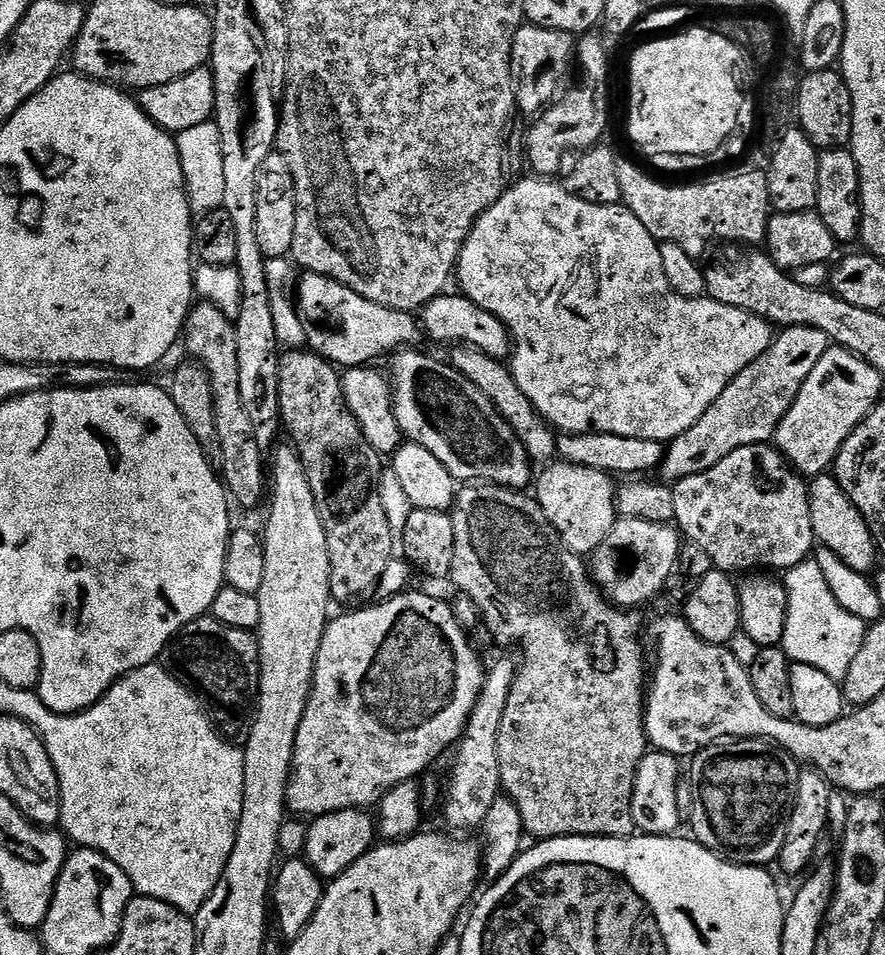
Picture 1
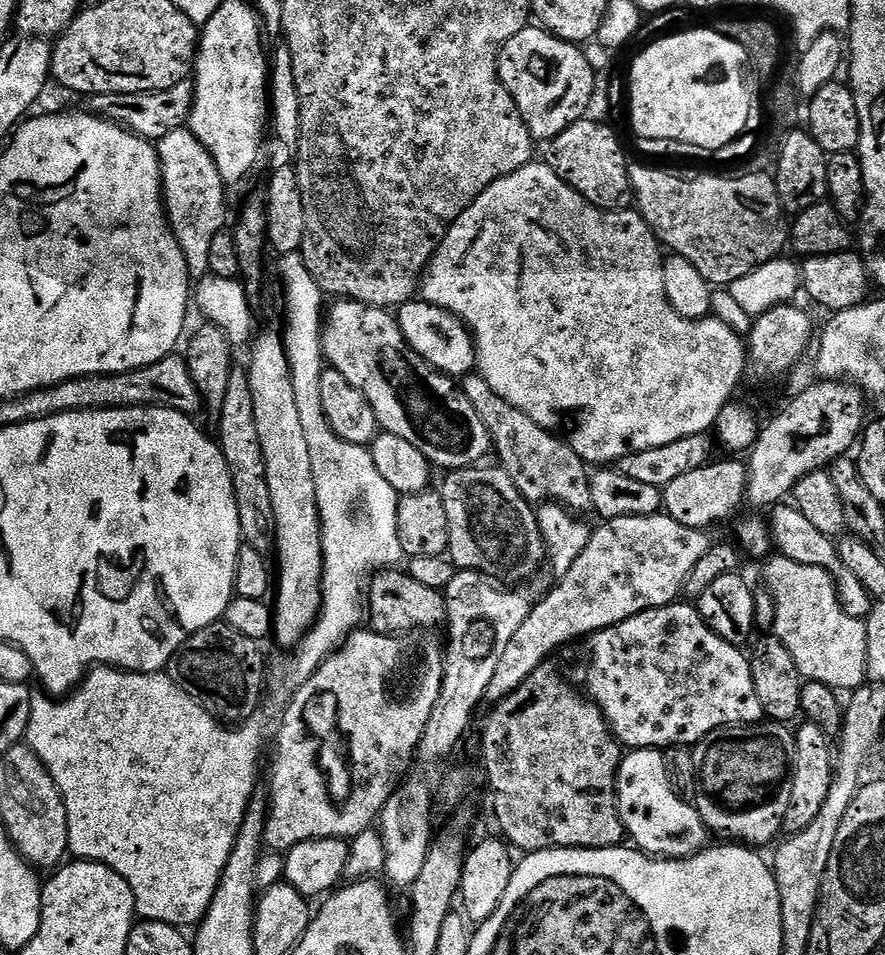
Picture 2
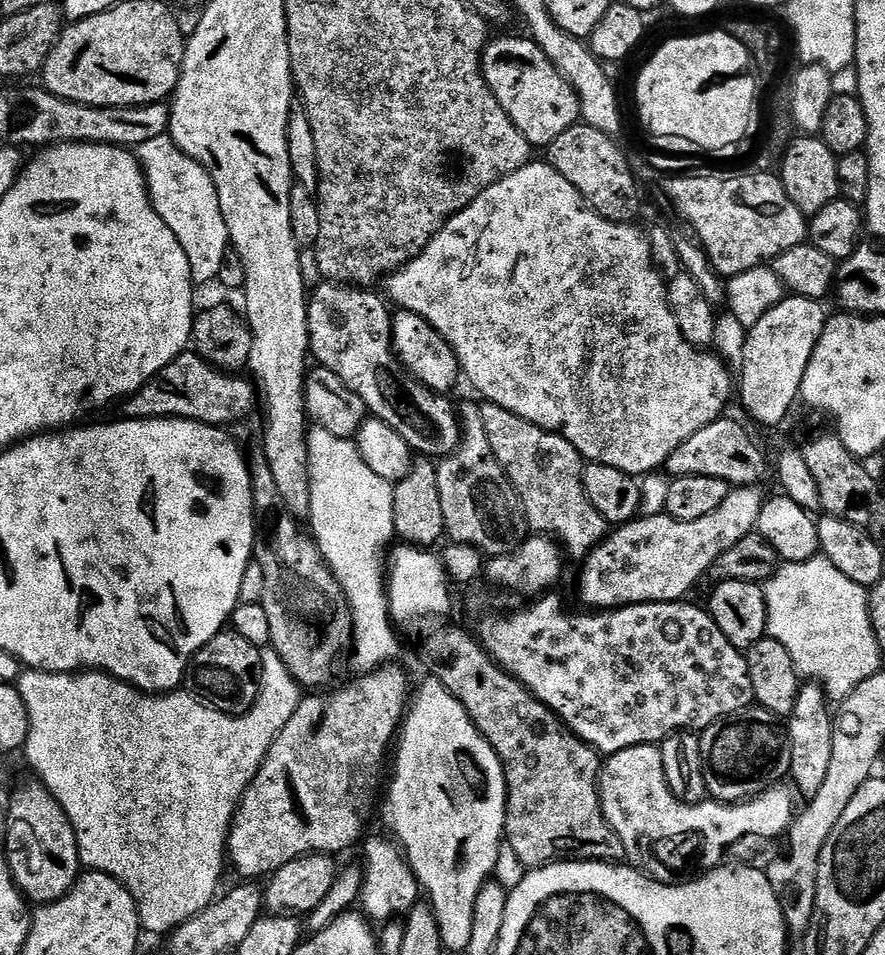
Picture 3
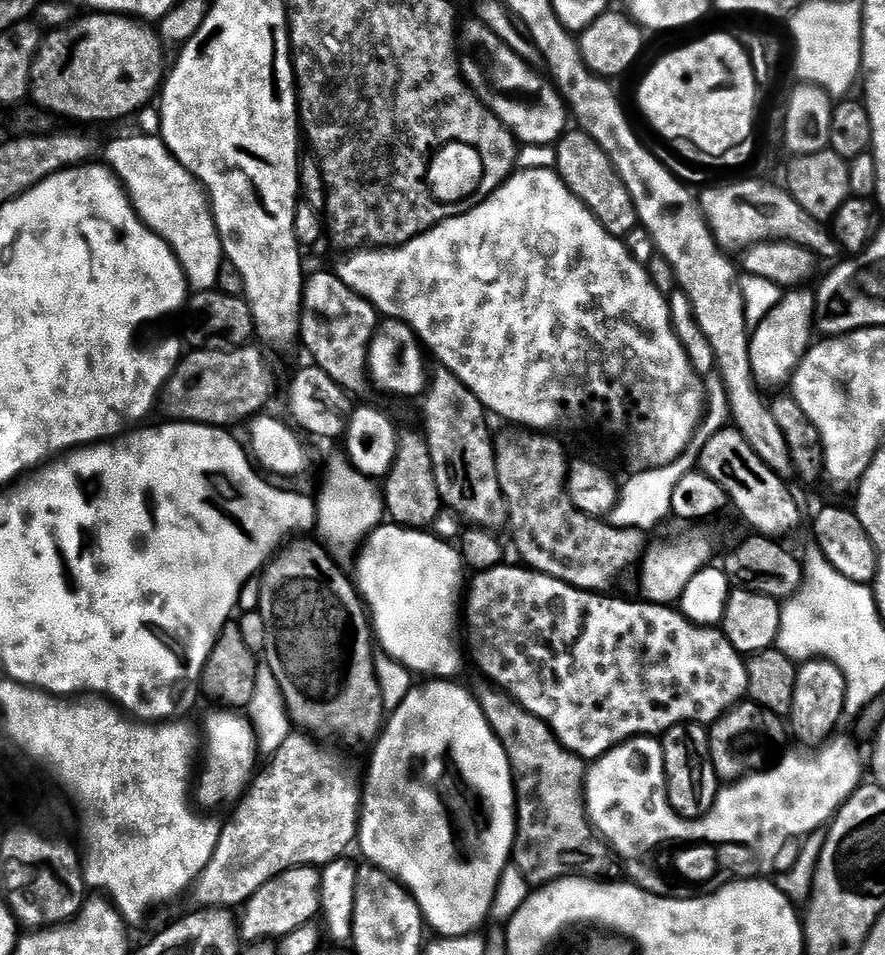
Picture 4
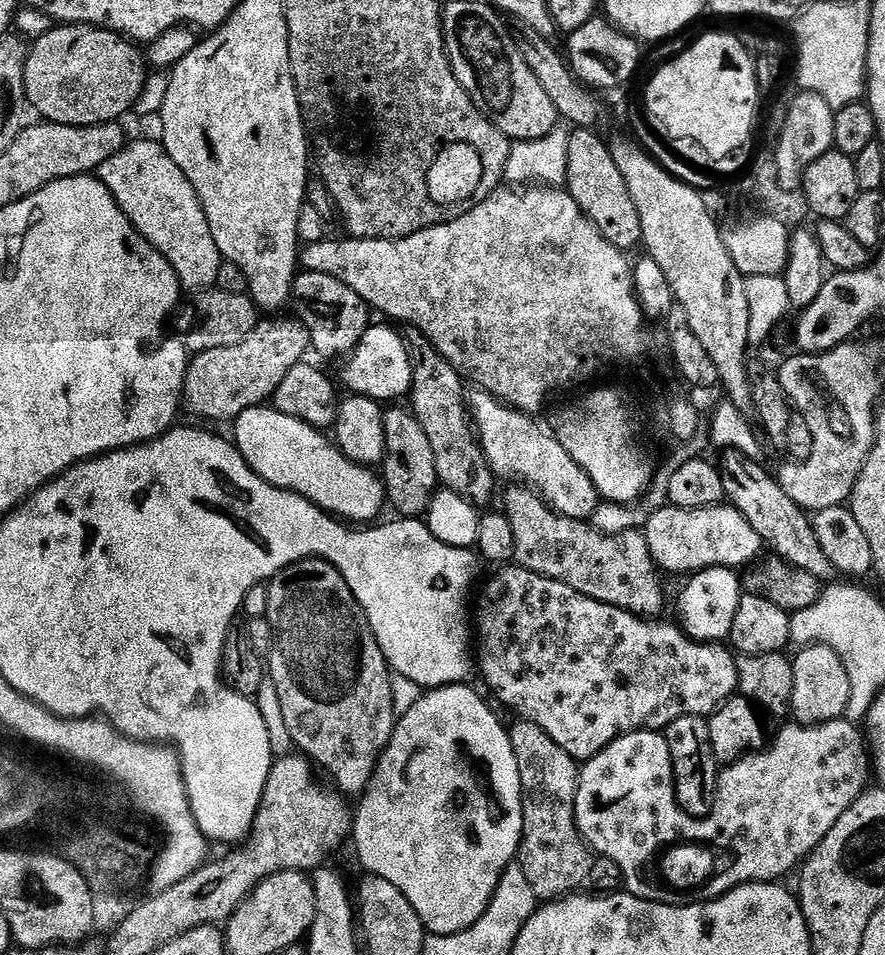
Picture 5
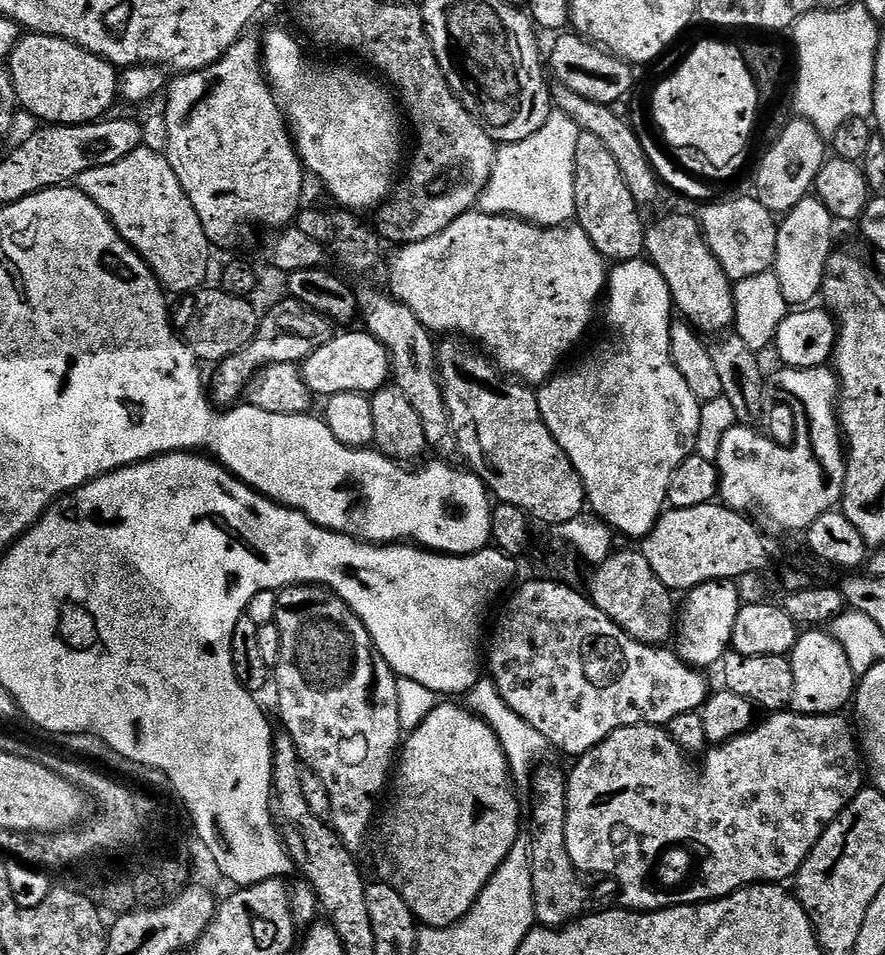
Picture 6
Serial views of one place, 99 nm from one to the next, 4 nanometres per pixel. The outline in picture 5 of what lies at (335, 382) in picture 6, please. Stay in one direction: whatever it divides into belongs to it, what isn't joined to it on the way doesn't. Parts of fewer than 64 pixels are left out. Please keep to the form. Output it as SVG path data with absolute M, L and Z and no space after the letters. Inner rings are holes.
M373 323L367 328L356 348L343 361L344 384L349 393L368 396L377 402L396 402L399 396L407 397L412 390L412 359L404 344L403 335L387 323Z

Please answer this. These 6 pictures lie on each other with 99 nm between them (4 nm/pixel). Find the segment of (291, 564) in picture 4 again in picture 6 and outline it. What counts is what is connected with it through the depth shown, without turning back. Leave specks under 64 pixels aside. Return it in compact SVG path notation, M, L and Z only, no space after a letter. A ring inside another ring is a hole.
M297 584L295 588L286 588L279 593L280 608L276 611L274 623L282 634L282 646L280 647L280 661L274 666L274 680L280 687L280 720L284 723L283 731L292 739L296 752L305 765L312 767L314 775L320 779L320 784L324 787L324 792L328 795L328 808L332 811L330 823L333 831L340 837L341 843L349 850L356 850L356 847L364 840L364 835L368 832L368 827L372 824L372 819L376 816L376 807L380 804L380 795L384 792L384 787L389 787L390 773L394 768L394 761L398 756L398 749L402 744L402 733L398 722L398 690L396 689L397 675L383 658L378 655L372 646L372 639L366 630L366 626L353 614L342 602L328 591L314 584Z

